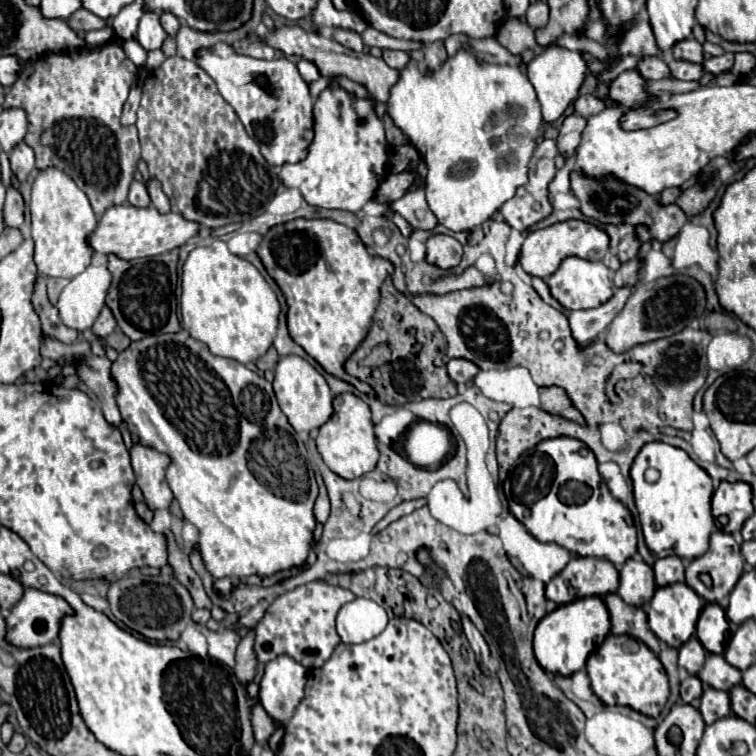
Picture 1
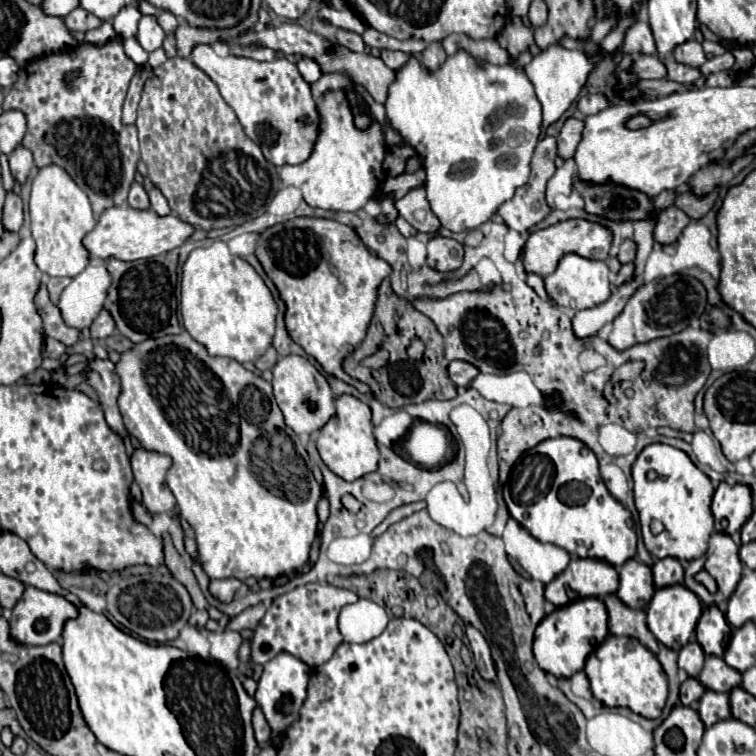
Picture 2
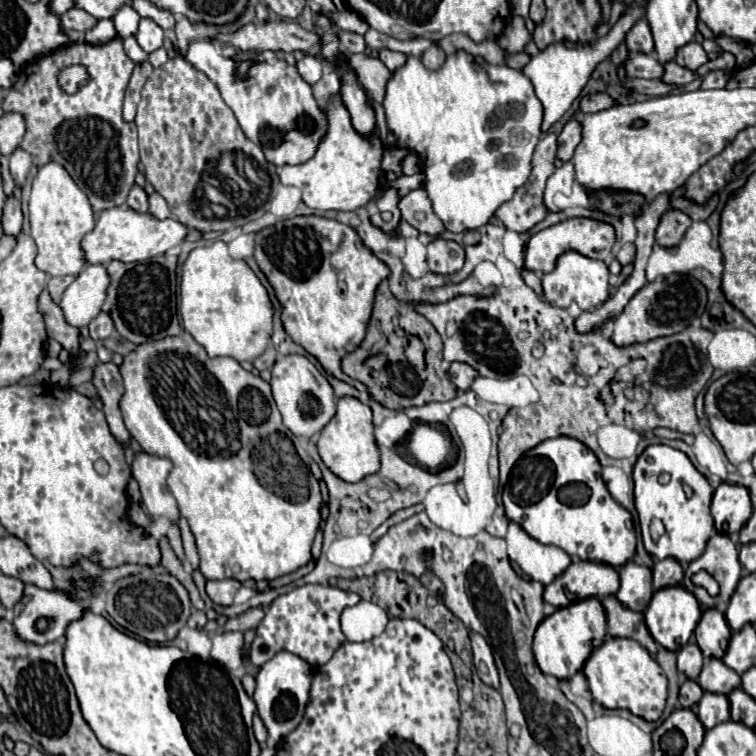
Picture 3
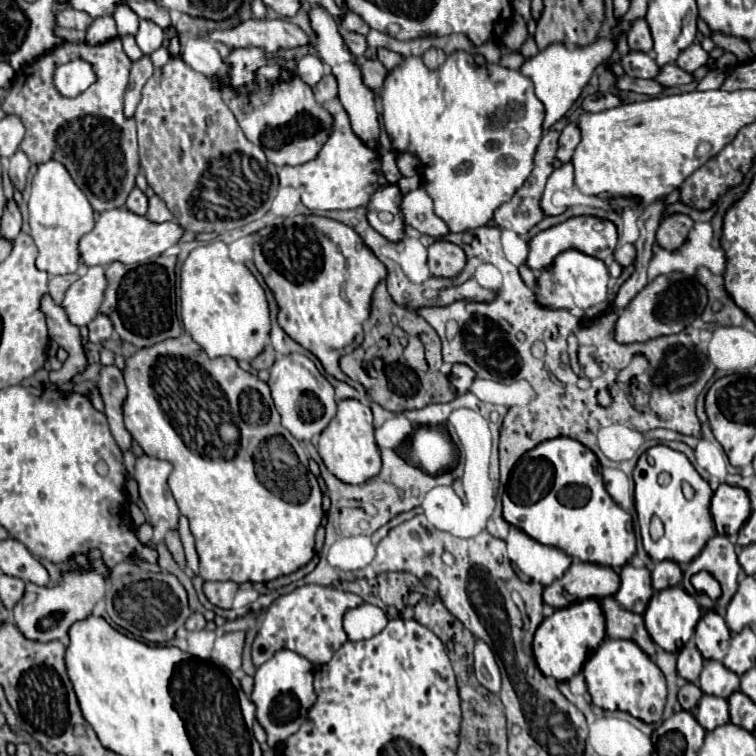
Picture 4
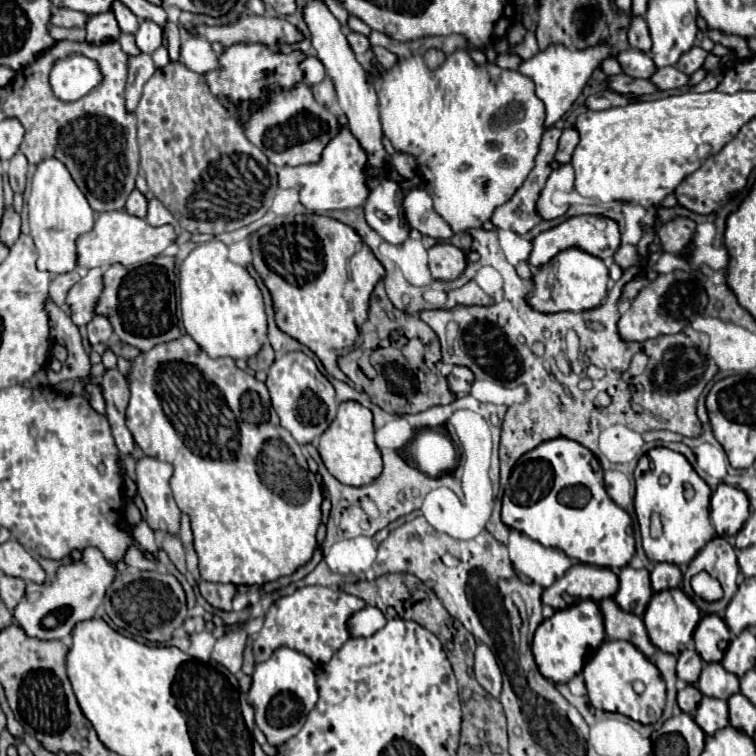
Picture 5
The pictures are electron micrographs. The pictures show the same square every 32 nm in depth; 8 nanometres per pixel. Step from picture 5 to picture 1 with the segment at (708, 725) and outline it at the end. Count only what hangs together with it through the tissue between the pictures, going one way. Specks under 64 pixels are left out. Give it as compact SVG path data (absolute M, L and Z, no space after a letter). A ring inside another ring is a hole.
M706 686L702 696L700 696L700 706L698 706L702 718L706 724L716 722L720 716L728 716L732 712L730 708L730 696L724 690L716 690Z

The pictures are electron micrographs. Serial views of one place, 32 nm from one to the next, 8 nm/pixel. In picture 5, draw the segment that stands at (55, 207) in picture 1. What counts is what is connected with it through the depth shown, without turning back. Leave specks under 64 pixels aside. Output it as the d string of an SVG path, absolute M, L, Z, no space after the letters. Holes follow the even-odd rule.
M48 158L44 162L38 164L36 174L32 178L32 192L30 192L30 200L28 200L28 210L30 210L30 236L34 238L36 250L38 250L38 270L46 270L50 274L64 274L64 272L72 272L78 266L78 256L76 256L76 240L84 234L90 232L94 226L94 212L86 200L86 196L78 190L78 186L74 184L70 172L64 168L64 164L60 164L60 160L56 158Z

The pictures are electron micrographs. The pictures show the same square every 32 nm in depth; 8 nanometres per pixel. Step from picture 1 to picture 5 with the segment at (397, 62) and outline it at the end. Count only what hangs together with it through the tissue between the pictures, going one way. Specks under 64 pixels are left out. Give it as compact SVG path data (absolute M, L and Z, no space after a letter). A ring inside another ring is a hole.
M374 48L374 54L376 54L376 60L378 60L386 70L392 68L392 66L398 62L398 56L392 54L392 52L386 50L386 48Z

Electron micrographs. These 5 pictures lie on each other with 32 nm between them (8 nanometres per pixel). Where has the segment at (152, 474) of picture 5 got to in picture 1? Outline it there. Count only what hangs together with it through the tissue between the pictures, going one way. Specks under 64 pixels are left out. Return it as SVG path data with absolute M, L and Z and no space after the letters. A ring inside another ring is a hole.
M134 444L130 450L132 456L132 466L138 476L136 484L140 486L144 494L144 502L156 510L156 508L168 508L172 502L172 490L164 478L166 466L168 466L168 456L160 454L158 450L144 446L144 444Z

